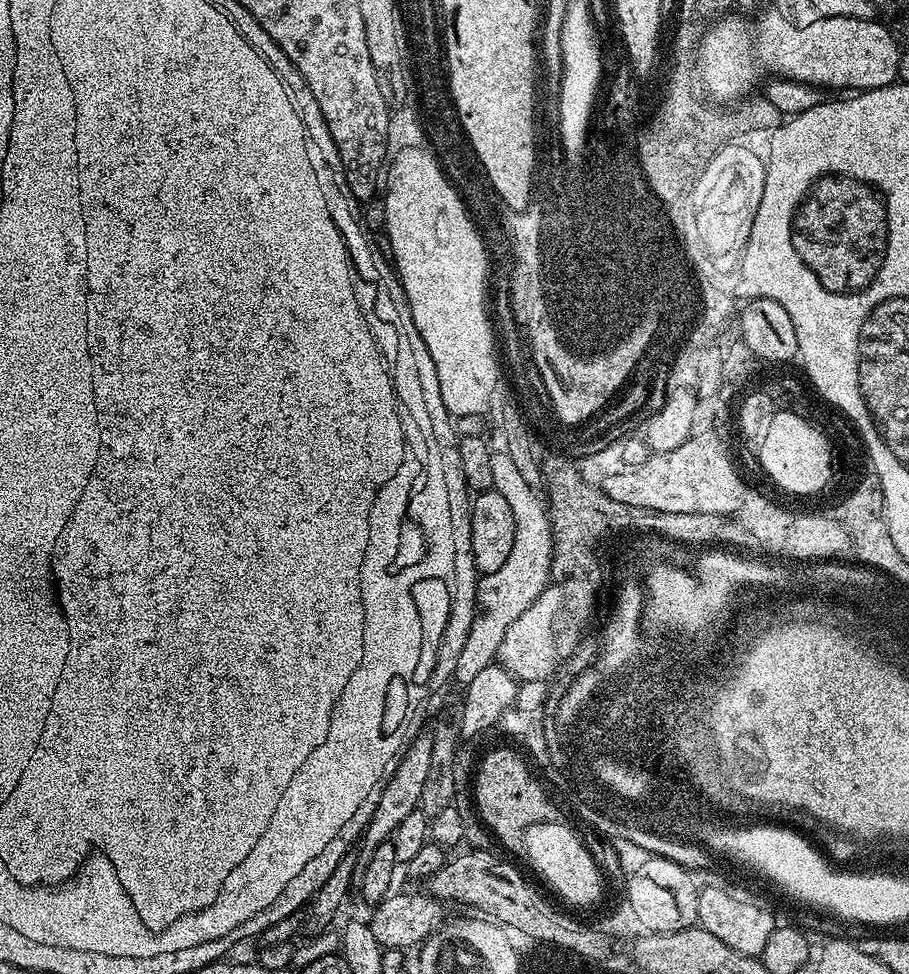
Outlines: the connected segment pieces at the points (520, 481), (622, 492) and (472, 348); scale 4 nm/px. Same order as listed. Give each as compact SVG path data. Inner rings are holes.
M494 452L492 460L492 488L506 498L514 513L514 547L503 566L494 570L494 574L480 576L477 582L478 611L472 617L470 634L466 634L462 654L458 654L458 666L454 670L455 683L460 683L460 686L474 682L474 677L499 657L506 630L510 630L512 623L522 615L522 610L526 610L534 598L548 587L552 575L552 523L545 501L532 489L531 479L521 475L519 463L511 455Z
M698 440L693 444L683 443L684 466L674 460L680 454L667 456L660 460L660 470L650 470L646 464L627 467L624 474L613 476L604 481L603 492L617 502L632 504L653 511L664 511L668 514L690 514L703 512L728 512L745 505L746 493L740 480L736 479L733 467L725 460L717 442ZM672 458L672 460L670 460ZM672 462L672 464L670 464ZM662 466L672 466L662 468Z
M407 151L404 156L400 156L397 161L391 161L386 168L386 188L388 184L388 193L384 196L384 205L382 211L385 214L385 230L390 234L391 249L394 252L392 264L399 276L402 286L405 288L406 298L409 299L410 313L413 315L414 326L426 346L430 350L430 358L434 358L434 370L438 370L438 390L442 390L442 406L453 418L465 416L471 411L479 411L484 401L491 392L492 382L496 379L496 372L493 365L493 347L491 336L488 335L488 328L485 328L484 307L481 303L482 292L486 291L484 284L485 278L485 253L480 249L480 241L477 240L475 232L472 232L472 223L465 217L465 211L462 210L462 202L459 200L458 188L449 183L444 184L443 177L436 171L435 164L429 160L429 155L421 151Z

